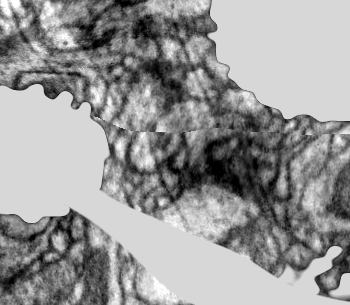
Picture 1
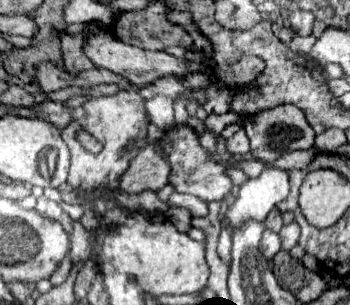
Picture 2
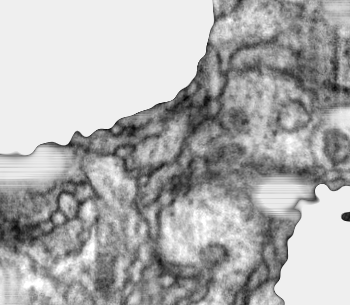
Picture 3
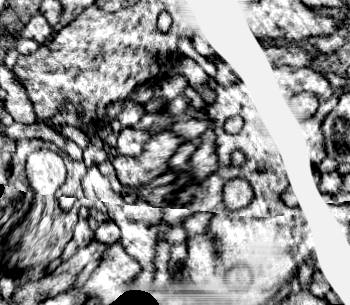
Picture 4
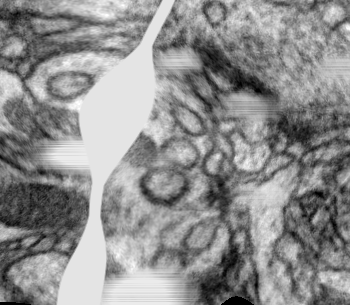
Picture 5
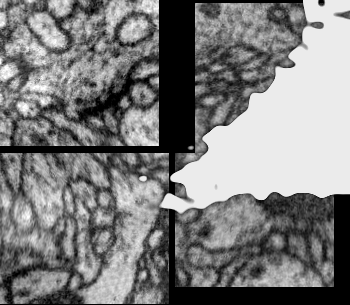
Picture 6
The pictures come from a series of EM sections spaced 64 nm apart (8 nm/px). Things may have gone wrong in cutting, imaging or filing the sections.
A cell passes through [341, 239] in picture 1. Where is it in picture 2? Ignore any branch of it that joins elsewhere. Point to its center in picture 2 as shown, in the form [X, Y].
[19, 290]

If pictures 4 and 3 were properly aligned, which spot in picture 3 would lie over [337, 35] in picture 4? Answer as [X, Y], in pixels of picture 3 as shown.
[312, 36]

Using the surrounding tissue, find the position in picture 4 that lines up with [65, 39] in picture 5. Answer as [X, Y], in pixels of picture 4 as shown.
[319, 58]

